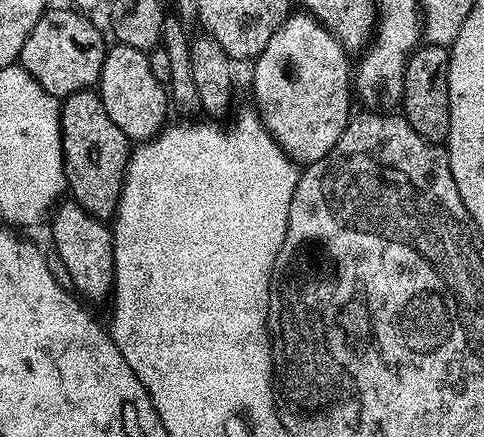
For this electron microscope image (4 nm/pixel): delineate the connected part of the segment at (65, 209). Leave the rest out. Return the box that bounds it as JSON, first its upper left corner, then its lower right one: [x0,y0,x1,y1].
[51,201,114,300]

